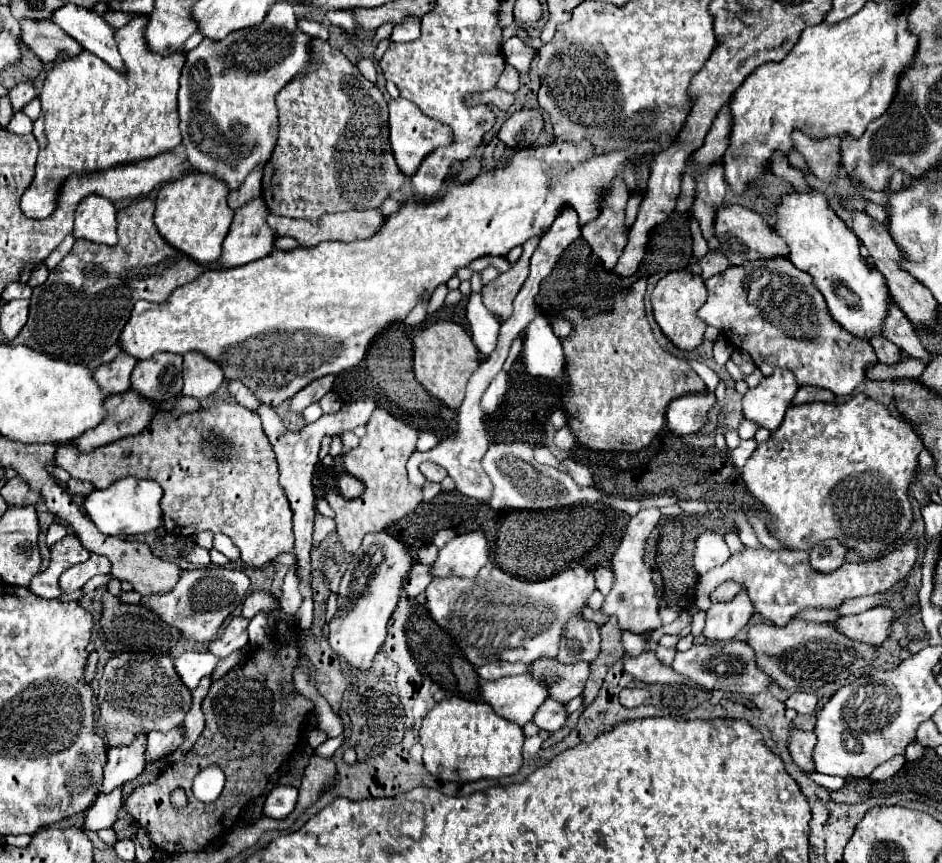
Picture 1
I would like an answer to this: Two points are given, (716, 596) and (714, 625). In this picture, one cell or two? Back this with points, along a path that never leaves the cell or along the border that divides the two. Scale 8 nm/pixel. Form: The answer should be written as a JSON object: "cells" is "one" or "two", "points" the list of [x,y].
{"cells":"two","points":[[712,604],[719,604],[722,602],[732,601],[740,592],[742,592],[742,590],[745,589]]}

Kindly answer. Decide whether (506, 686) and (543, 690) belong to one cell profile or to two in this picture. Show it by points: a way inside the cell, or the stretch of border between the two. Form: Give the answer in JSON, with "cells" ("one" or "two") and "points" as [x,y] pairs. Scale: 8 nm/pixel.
{"cells":"one","points":[[525,689]]}

